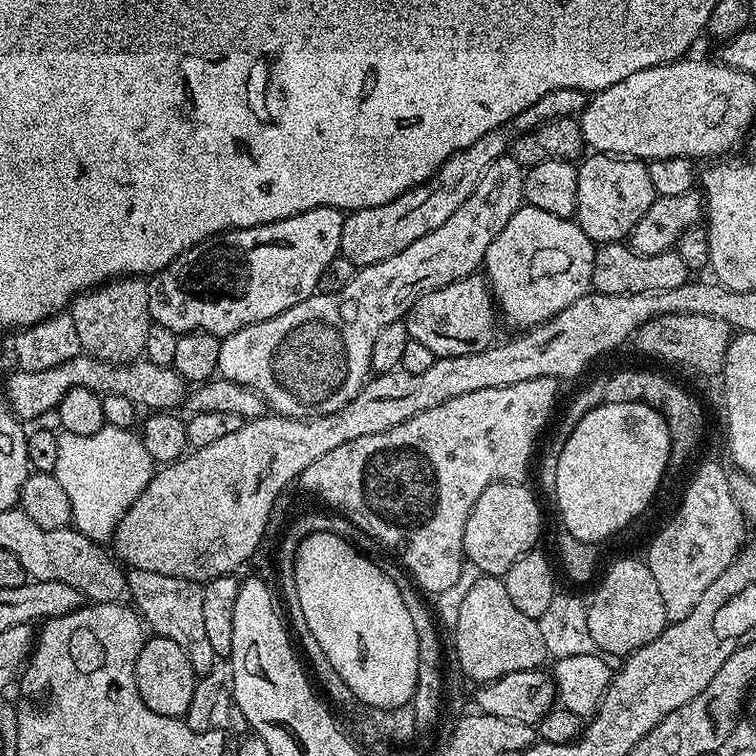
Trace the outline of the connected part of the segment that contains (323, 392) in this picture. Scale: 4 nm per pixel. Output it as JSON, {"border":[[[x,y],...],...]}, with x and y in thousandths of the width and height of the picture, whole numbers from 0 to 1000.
{"border":[[[675,204],[659,208],[643,225],[643,230],[638,230],[632,246],[627,246],[627,257],[622,257],[622,262],[616,262],[616,267],[611,267],[611,272],[606,272],[606,278],[601,278],[601,283],[595,283],[595,288],[590,288],[590,294],[585,294],[579,304],[553,315],[553,320],[542,320],[537,331],[526,331],[526,336],[505,347],[480,351],[472,358],[468,373],[458,378],[458,384],[423,386],[394,399],[394,405],[384,405],[384,410],[362,421],[352,421],[295,446],[288,463],[287,493],[298,503],[308,503],[333,513],[366,550],[405,556],[452,542],[452,537],[470,526],[488,501],[492,492],[489,467],[495,463],[495,451],[504,437],[516,431],[516,426],[533,423],[553,394],[585,378],[595,378],[595,373],[606,373],[626,364],[639,351],[640,337],[648,323],[659,313],[676,286],[694,269],[694,226]]]}

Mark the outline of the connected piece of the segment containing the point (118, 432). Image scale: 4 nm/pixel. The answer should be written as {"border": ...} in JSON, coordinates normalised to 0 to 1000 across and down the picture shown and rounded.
{"border":[[[139,563],[130,574],[93,574],[81,570],[75,575],[77,606],[73,628],[82,638],[82,648],[87,648],[87,659],[93,659],[95,693],[101,702],[120,714],[138,717],[152,704],[156,690],[167,680],[167,675],[184,659],[188,648],[193,648],[204,628],[204,611],[198,601],[193,601],[193,590],[179,570],[168,566],[144,566]]]}

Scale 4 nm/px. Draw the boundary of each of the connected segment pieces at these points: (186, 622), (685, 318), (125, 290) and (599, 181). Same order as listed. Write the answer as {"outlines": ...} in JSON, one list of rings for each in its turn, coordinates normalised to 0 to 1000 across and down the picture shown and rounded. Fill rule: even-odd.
{"outlines":[[[[181,751],[173,753],[168,758],[168,763],[169,787],[192,827],[205,840],[218,841],[235,849],[235,854],[241,854],[246,870],[251,870],[251,881],[258,886],[261,896],[274,893],[275,888],[284,881],[288,869],[278,856],[272,827],[267,817],[270,772],[234,762],[204,759],[198,754],[183,754]]],[[[884,415],[851,429],[841,439],[839,455],[854,470],[878,481],[890,481],[915,497],[947,500],[954,496],[962,458],[970,446],[970,435],[950,421],[939,421],[934,415]]],[[[159,368],[108,386],[95,398],[93,417],[103,437],[103,452],[115,470],[142,481],[173,481],[190,471],[193,442],[204,427],[196,413],[196,370]]],[[[778,204],[766,213],[762,229],[765,230],[765,272],[759,291],[788,325],[824,319],[836,308],[839,299],[844,299],[844,288],[849,288],[849,283],[854,283],[854,278],[860,278],[860,272],[868,266],[865,241],[860,241],[860,230],[853,213]]]]}

